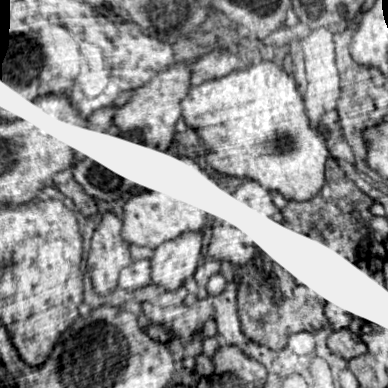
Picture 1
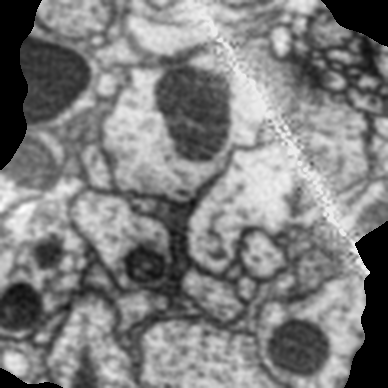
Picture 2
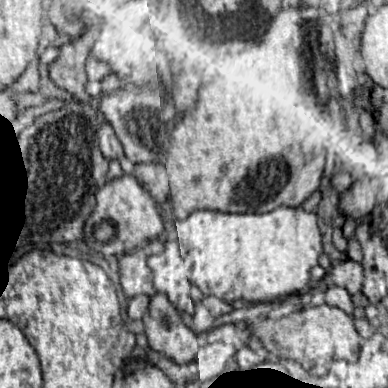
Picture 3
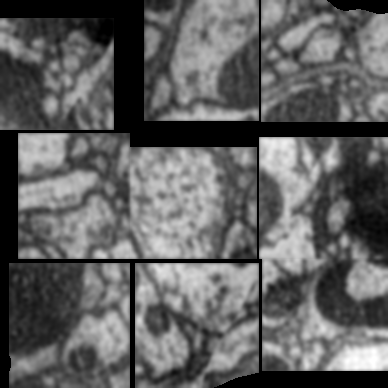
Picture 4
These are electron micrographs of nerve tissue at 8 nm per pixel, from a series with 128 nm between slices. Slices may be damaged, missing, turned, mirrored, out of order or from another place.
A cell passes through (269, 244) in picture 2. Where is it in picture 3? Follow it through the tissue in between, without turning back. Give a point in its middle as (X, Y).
(164, 329)

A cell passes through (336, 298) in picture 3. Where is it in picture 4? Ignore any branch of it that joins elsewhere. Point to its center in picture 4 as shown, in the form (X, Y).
(100, 162)

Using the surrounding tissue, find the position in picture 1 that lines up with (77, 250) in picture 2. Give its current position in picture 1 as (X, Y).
(105, 95)

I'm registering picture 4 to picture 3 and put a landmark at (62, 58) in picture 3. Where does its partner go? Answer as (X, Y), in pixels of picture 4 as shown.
(300, 44)

